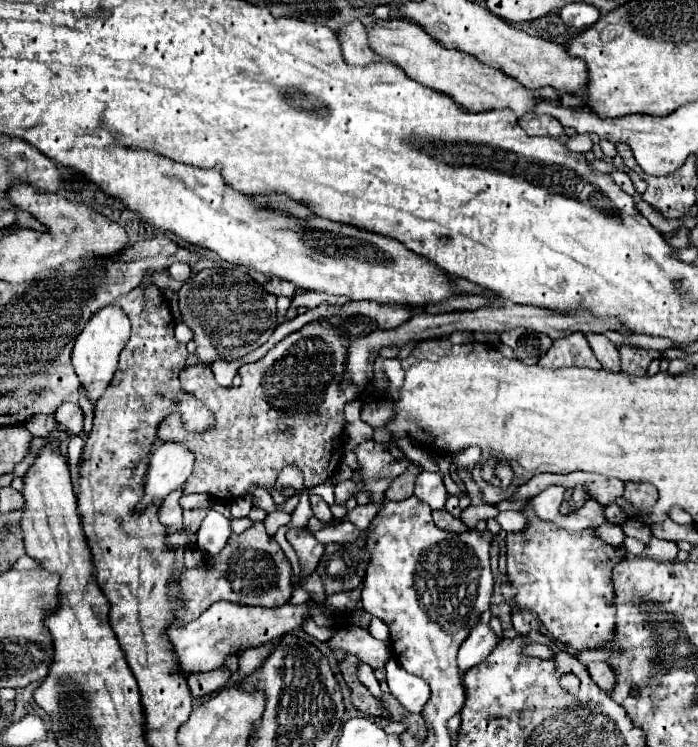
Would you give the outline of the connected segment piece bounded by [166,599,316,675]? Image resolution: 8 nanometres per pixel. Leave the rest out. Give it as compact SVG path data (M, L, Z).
M310 599L302 605L280 605L278 609L262 609L262 607L250 607L250 605L236 605L236 603L214 603L208 607L198 619L190 623L172 623L166 631L166 637L172 645L172 651L176 653L178 667L184 675L200 673L200 671L212 671L216 667L224 665L224 659L228 655L236 655L244 649L258 647L266 641L278 639L284 633L302 627L306 617L310 617L310 611L316 607L316 603Z

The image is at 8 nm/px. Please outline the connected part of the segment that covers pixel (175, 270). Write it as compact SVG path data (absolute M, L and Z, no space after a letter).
M174 263L174 265L170 265L168 273L172 279L184 283L190 277L190 267L188 267L188 263Z

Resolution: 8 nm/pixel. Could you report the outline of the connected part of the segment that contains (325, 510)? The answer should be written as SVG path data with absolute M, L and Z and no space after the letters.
M310 495L310 505L312 505L312 511L314 511L316 519L320 519L322 523L330 523L330 521L332 521L330 507L328 507L328 503L322 501L322 497L318 497L318 495Z

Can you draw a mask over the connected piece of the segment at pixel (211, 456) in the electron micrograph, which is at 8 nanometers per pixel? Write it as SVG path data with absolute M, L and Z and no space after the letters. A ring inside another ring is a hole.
M316 323L304 325L300 331L282 339L274 349L270 349L256 363L246 363L238 369L242 377L242 385L236 389L228 389L224 393L218 391L214 373L210 365L194 365L180 373L182 389L200 399L214 413L214 427L202 433L190 433L182 425L182 417L178 413L166 417L158 427L160 443L180 443L186 445L194 457L194 471L186 481L184 495L206 493L216 501L234 503L240 497L248 495L250 487L262 487L272 493L278 473L286 465L296 465L304 475L304 487L314 487L324 483L334 475L342 461L342 445L344 445L344 403L358 397L358 389L348 383L348 375L344 373L344 357L346 345L342 343L342 333L334 327L318 327Z

